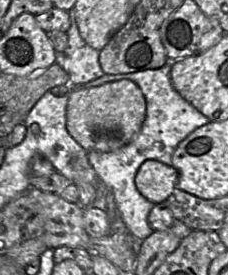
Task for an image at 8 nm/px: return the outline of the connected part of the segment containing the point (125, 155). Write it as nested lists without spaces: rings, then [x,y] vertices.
[[[168,60],[159,69],[116,75],[104,74],[88,83],[70,87],[67,94],[62,97],[69,98],[74,88],[95,87],[123,79],[134,82],[141,89],[146,100],[146,117],[137,137],[112,152],[90,150],[87,153],[87,159],[95,170],[98,181],[112,190],[116,206],[128,232],[140,240],[154,233],[148,222],[148,216],[156,204],[146,199],[135,185],[135,176],[139,167],[146,160],[156,160],[172,166],[172,156],[179,143],[197,128],[211,122],[174,89],[170,76],[174,62],[174,60]]]

